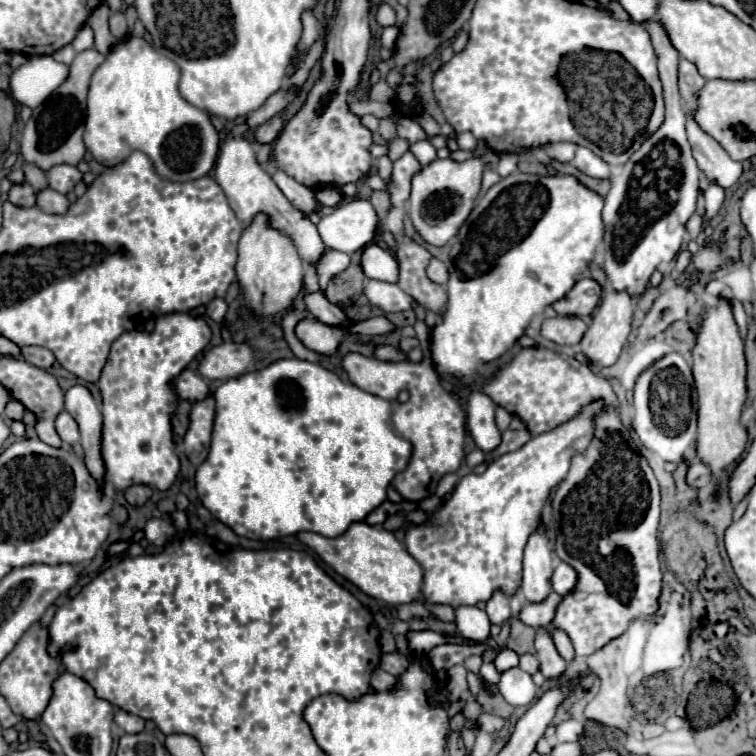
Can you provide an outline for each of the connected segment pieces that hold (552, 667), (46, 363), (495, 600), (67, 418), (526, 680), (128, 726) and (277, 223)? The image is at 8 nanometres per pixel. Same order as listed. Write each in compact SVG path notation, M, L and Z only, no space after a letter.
M536 628L536 658L540 660L540 672L544 678L560 678L566 670L566 662L560 658L560 654L554 648L554 642L546 628Z
M26 346L22 348L22 358L38 368L50 368L54 364L54 354L42 346Z
M494 592L494 596L486 604L486 614L490 618L490 624L502 626L510 618L510 604L508 598L502 592Z
M62 410L62 412L56 416L56 432L58 432L58 436L62 438L62 442L64 442L66 446L72 446L72 448L78 446L78 442L80 442L78 424L76 424L76 420L74 420L66 410Z
M510 668L500 676L500 694L512 706L530 706L536 700L538 688L532 682L532 676L520 668Z
M118 710L118 712L116 712L114 722L116 722L118 728L122 728L122 730L128 732L128 734L138 734L138 732L144 730L144 720L142 720L140 716L128 714L128 712L124 712L124 710Z
M228 134L220 146L220 154L218 154L218 160L214 166L214 180L224 190L230 208L234 210L236 218L244 226L250 226L252 218L256 214L266 214L268 224L274 230L280 230L282 234L292 238L292 242L294 242L294 246L296 246L296 250L304 262L318 264L326 246L324 246L324 242L316 230L316 224L312 224L304 212L294 208L288 202L288 198L284 198L284 194L280 194L280 188L276 186L276 182L272 182L272 176L256 162L256 148L252 142L248 142L246 138L232 138Z

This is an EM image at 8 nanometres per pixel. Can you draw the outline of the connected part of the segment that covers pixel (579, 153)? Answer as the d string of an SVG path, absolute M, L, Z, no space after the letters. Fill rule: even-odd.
M580 146L576 150L576 156L574 156L572 164L590 178L600 178L600 180L610 178L610 166L602 158L598 158L592 150L588 150L584 146Z

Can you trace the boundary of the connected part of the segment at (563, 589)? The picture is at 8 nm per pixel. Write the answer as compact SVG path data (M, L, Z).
M560 562L560 564L556 566L554 574L552 574L552 588L554 588L554 592L558 592L560 596L566 596L566 594L574 588L576 580L578 580L578 574L576 574L566 562Z

